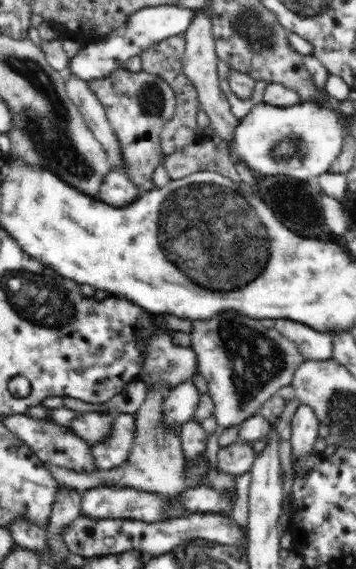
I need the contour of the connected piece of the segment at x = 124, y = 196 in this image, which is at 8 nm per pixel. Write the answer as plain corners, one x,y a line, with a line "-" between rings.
111,169
101,182
96,199
110,206
126,206
139,197
137,186
119,169

